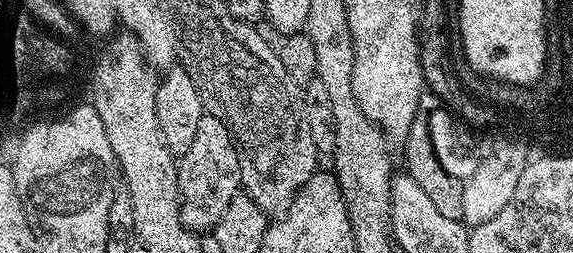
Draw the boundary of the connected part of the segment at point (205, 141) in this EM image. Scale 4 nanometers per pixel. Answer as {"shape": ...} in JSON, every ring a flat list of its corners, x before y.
{"shape":[[204,112,193,144,181,157,179,214,183,226,192,231,214,230,221,215,225,215,225,207,236,192,238,181,239,157,235,153,235,140,232,139,225,123,221,123,221,119]]}

